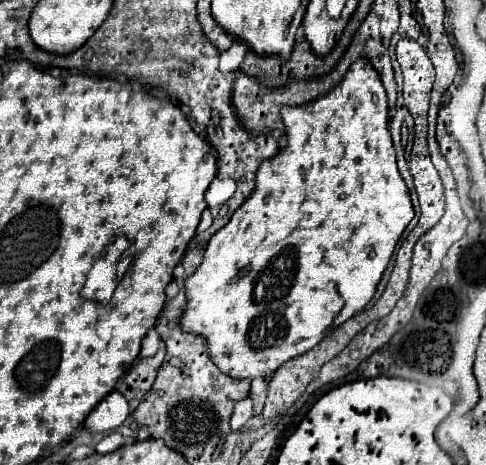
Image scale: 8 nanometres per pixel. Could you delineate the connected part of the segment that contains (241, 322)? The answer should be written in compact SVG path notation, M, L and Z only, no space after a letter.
M359 57L347 71L347 75L331 89L331 93L321 95L319 99L313 99L311 103L303 105L283 105L281 117L285 123L285 137L287 145L271 159L265 159L259 165L259 171L255 173L255 189L251 197L233 213L229 223L221 227L209 241L203 263L197 267L197 271L185 281L187 291L187 307L181 317L183 331L203 335L207 341L207 351L213 359L213 363L221 369L221 373L235 377L235 379L253 379L253 377L271 377L273 371L277 371L283 363L307 353L313 349L331 329L339 327L347 319L351 319L355 313L359 313L375 295L377 283L389 265L391 253L403 235L405 227L413 219L413 207L411 197L407 191L405 181L401 179L397 165L395 165L395 149L389 135L389 107L387 107L387 93L379 79L379 73L365 57Z

